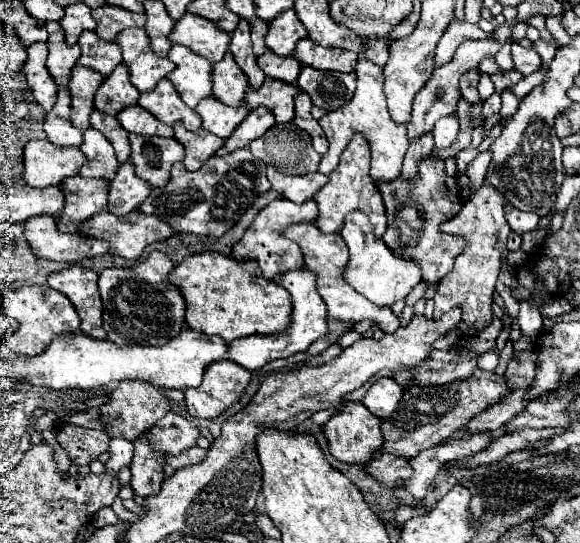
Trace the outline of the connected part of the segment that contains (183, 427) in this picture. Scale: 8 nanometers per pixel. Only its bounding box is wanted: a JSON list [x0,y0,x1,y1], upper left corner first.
[148,411,200,455]

